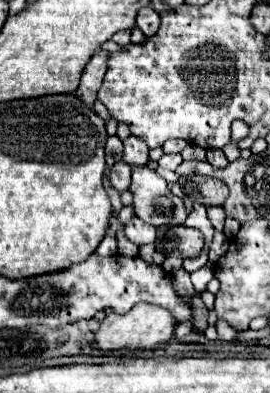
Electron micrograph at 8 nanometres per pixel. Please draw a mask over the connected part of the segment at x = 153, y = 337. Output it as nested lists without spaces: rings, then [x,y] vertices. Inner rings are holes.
[[[137,303],[127,315],[117,315],[117,313],[109,313],[97,333],[95,333],[95,341],[93,347],[101,349],[101,351],[115,351],[115,349],[153,349],[159,343],[167,343],[173,337],[173,329],[175,329],[175,321],[171,317],[169,311],[165,311],[163,307],[153,307],[149,303]]]

